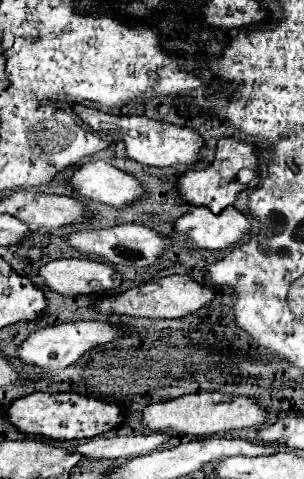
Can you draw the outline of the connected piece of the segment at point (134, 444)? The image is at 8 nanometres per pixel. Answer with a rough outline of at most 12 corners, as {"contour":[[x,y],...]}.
{"contour":[[166,434],[92,438],[76,446],[90,460],[134,458],[156,450]]}

